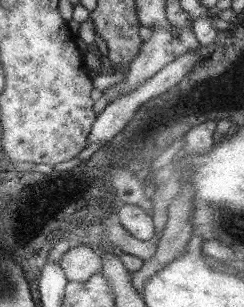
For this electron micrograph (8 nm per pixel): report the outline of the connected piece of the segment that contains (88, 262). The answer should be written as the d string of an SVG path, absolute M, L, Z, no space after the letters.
M76 245L63 253L61 268L68 282L84 283L92 275L102 271L103 259L101 255L88 245Z

